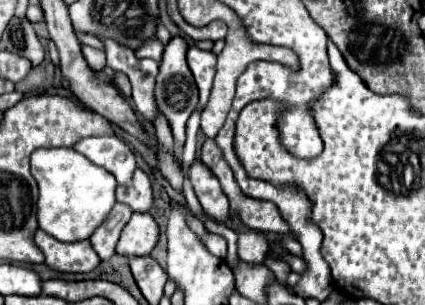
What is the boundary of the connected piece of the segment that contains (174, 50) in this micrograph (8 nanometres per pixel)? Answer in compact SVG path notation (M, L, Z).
M177 35L169 41L169 45L165 47L165 53L163 53L163 61L161 61L159 75L157 75L157 85L155 85L157 105L171 125L175 141L181 143L181 145L185 143L185 123L187 123L191 111L197 107L197 101L199 101L197 85L195 85L195 79L193 79L191 69L187 65L187 49L189 49L189 43L181 35Z

